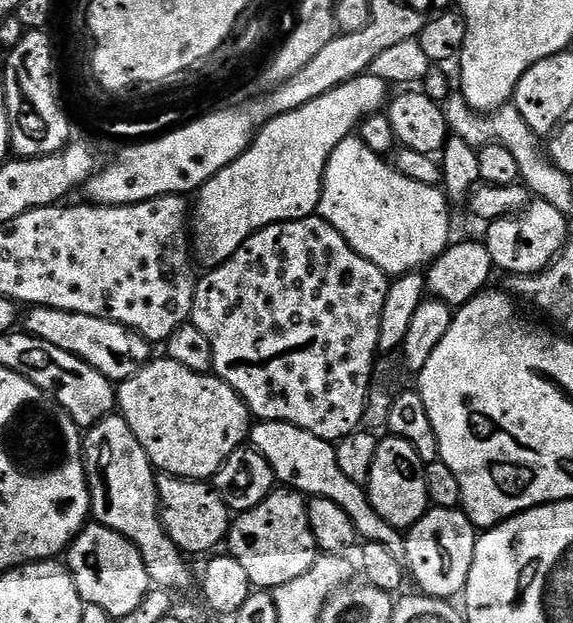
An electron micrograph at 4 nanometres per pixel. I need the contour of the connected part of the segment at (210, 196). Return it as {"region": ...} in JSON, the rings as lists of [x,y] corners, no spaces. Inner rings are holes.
{"region":[[[370,72],[359,74],[353,80],[325,92],[325,96],[317,96],[317,100],[309,100],[309,104],[271,118],[260,126],[246,152],[221,168],[221,172],[217,172],[217,176],[209,179],[197,192],[196,202],[193,202],[193,218],[199,223],[193,226],[193,254],[198,265],[203,268],[219,266],[234,256],[245,240],[266,226],[312,217],[319,208],[325,168],[333,148],[337,148],[341,140],[352,137],[365,119],[380,113],[388,105],[387,90],[388,82],[377,75]]]}

